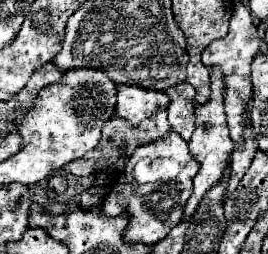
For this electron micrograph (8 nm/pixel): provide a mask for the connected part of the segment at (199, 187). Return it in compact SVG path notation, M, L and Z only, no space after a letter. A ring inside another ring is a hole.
M213 68L211 70L211 100L207 104L195 108L197 128L195 128L195 132L191 136L189 152L199 162L199 172L193 178L193 194L187 200L187 206L185 206L185 212L183 212L183 220L189 220L193 216L193 212L197 208L197 204L201 202L203 194L221 180L221 172L225 170L225 164L229 164L229 156L231 156L231 152L235 148L235 144L229 138L229 128L227 128L227 120L225 120L225 112L223 112L223 92L225 92L223 76L221 76L221 72L217 68Z

